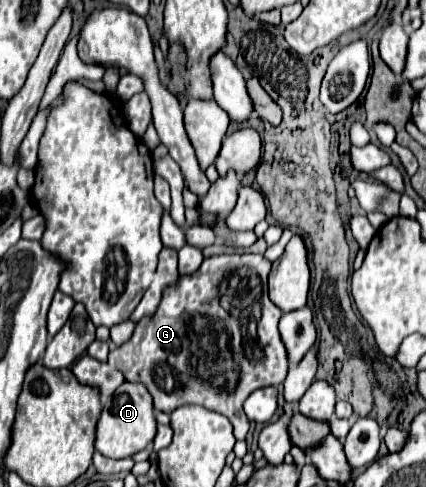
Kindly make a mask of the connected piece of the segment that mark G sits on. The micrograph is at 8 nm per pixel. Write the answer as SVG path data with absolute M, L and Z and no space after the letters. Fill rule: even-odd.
M221 254L221 256L211 256L211 258L205 258L203 264L199 266L199 270L195 274L185 274L185 276L179 276L179 280L171 286L167 286L167 290L163 290L163 298L159 302L159 310L155 310L155 314L147 316L147 318L141 318L135 326L135 332L133 336L117 346L115 350L109 352L109 366L121 370L125 374L125 380L129 382L143 382L147 386L147 390L151 392L153 396L153 402L155 402L155 410L163 410L163 412L173 412L175 408L179 406L185 406L185 404L199 404L199 406L205 406L209 410L215 410L223 416L227 416L235 428L235 438L237 440L243 440L247 430L249 430L249 420L245 418L243 414L243 402L245 398L257 390L257 388L263 388L263 386L277 386L285 380L287 376L287 352L285 352L285 346L279 338L279 330L277 330L277 324L279 324L279 318L281 318L281 312L277 310L277 306L269 300L267 296L267 274L271 270L271 262L265 260L265 256L259 256L259 254ZM223 290L225 290L225 296L227 296L227 310L221 306L221 296L223 296Z

